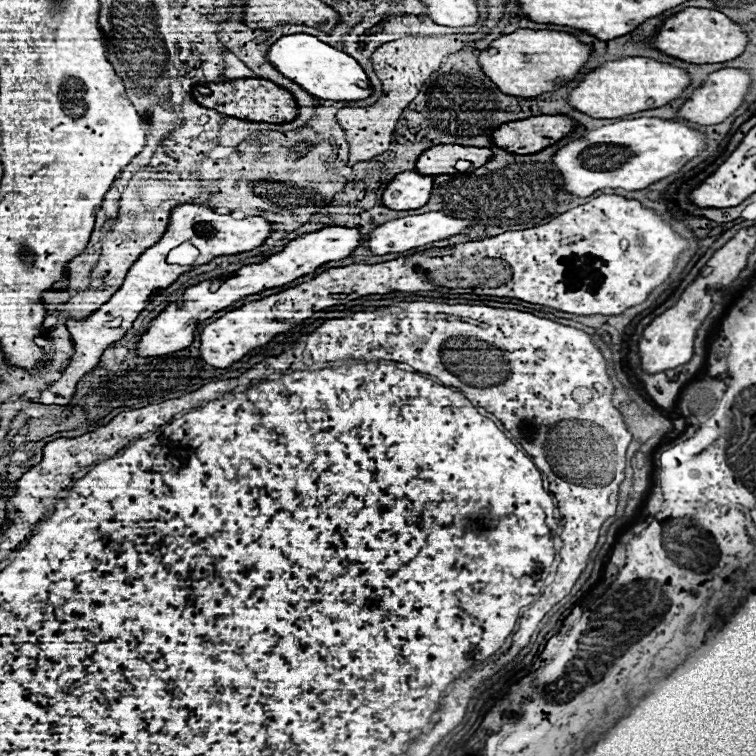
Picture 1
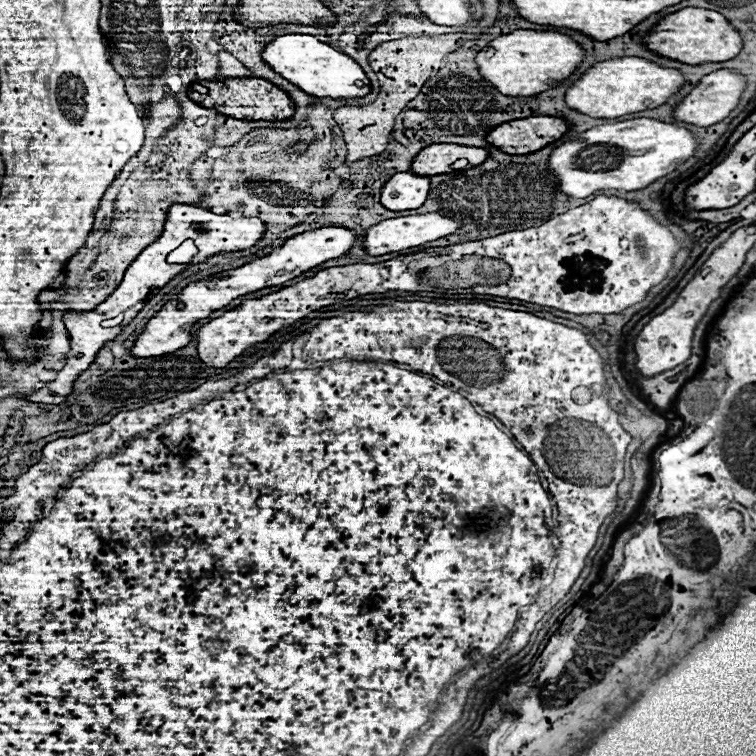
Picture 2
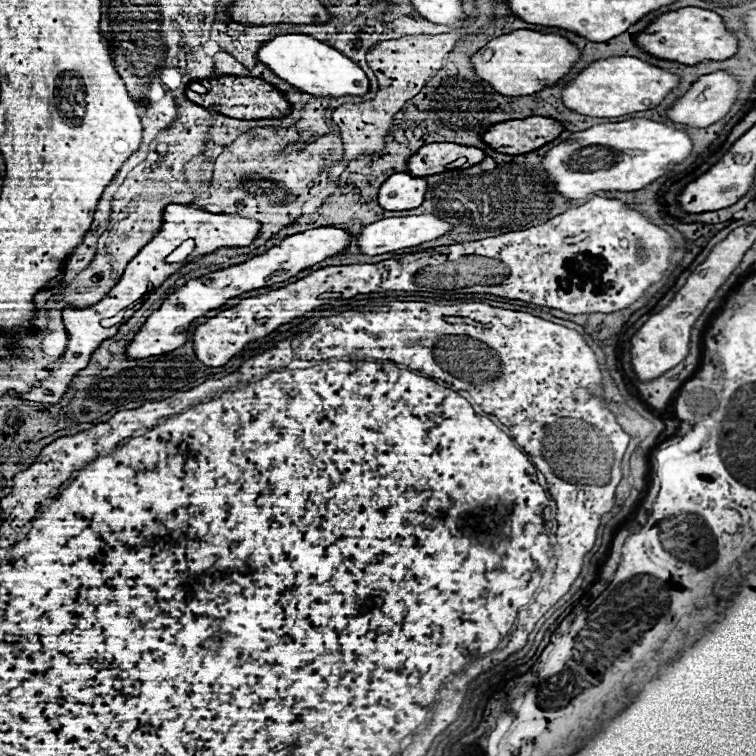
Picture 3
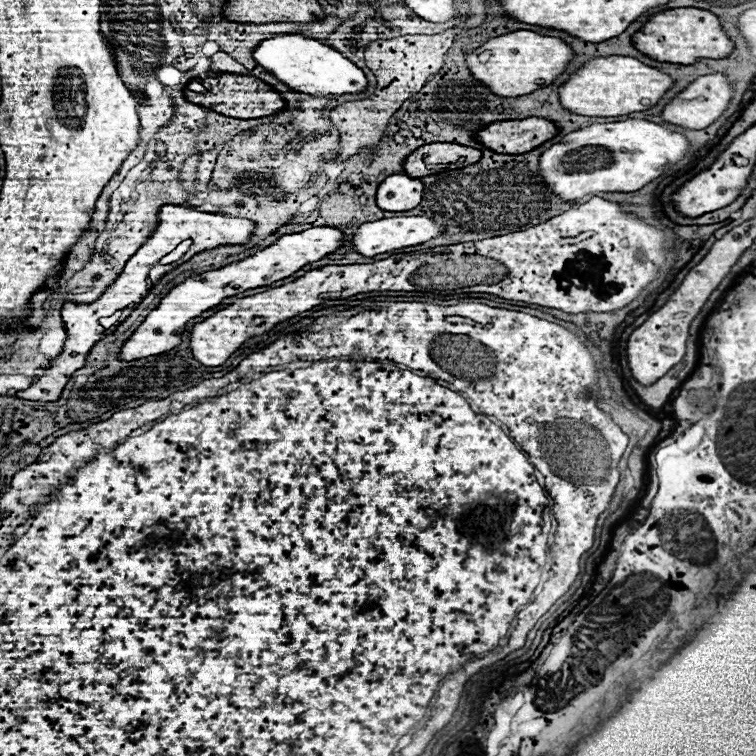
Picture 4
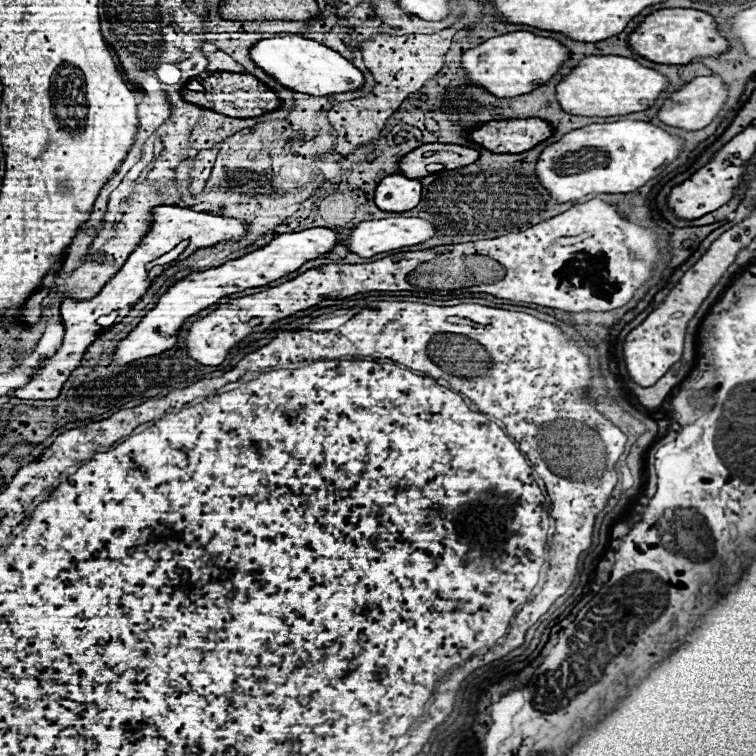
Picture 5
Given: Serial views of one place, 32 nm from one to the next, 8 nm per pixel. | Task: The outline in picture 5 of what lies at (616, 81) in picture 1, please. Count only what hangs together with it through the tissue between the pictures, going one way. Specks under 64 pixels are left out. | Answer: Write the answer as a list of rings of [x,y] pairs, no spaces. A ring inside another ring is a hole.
[[[588,56],[578,62],[558,84],[556,98],[562,110],[578,116],[618,116],[642,112],[654,104],[668,80],[656,70],[640,66],[624,56]]]

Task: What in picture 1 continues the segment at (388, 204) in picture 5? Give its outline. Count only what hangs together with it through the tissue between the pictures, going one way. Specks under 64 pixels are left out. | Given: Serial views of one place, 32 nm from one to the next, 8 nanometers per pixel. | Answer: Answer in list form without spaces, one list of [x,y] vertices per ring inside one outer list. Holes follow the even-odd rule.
[[[418,172],[396,174],[384,194],[382,204],[390,210],[416,210],[426,204],[432,190],[432,176],[422,176]]]

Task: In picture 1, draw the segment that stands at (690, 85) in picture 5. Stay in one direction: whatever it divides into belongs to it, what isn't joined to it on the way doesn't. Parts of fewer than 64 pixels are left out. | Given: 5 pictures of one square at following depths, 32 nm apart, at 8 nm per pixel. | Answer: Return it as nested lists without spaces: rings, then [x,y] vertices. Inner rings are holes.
[[[724,68],[724,70],[716,70],[712,74],[706,76],[704,84],[698,86],[690,98],[686,98],[686,102],[680,106],[678,116],[700,124],[700,126],[712,126],[712,124],[720,124],[722,120],[726,120],[744,100],[746,92],[750,88],[750,74],[738,68]]]

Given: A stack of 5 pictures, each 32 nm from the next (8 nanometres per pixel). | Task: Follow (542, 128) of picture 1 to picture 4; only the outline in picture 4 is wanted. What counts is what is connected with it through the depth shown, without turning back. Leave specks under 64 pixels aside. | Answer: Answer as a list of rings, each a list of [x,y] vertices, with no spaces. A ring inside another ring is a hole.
[[[524,118],[518,122],[492,122],[474,136],[480,144],[498,154],[524,154],[526,150],[534,150],[534,146],[554,138],[556,132],[558,128],[554,128],[554,122],[546,122],[544,118]]]

